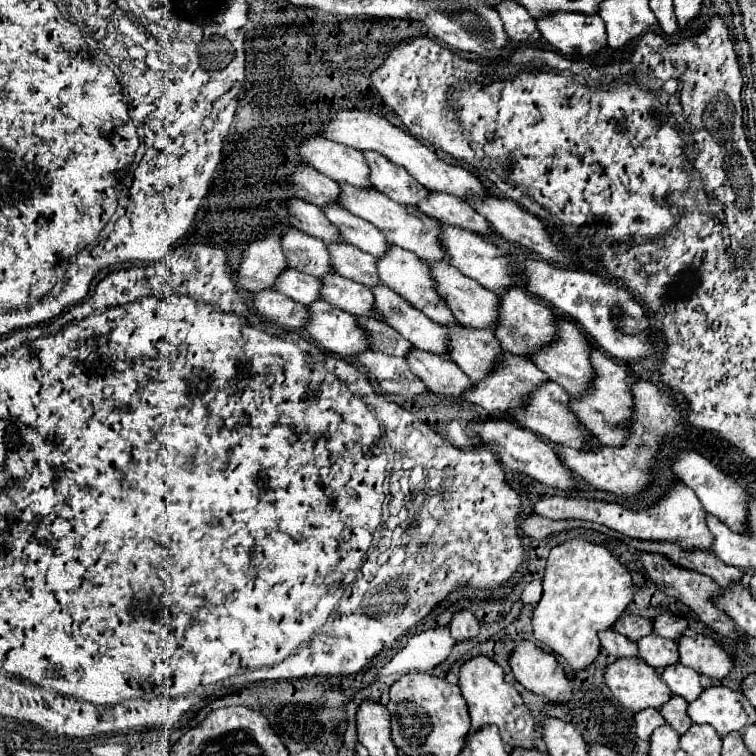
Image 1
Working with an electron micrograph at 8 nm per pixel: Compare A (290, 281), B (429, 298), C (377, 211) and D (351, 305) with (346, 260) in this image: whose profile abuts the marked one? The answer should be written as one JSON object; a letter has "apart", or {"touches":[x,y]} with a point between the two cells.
{"A":"apart","B":{"touches":[376,271]},"C":"apart","D":{"touches":[352,279]}}

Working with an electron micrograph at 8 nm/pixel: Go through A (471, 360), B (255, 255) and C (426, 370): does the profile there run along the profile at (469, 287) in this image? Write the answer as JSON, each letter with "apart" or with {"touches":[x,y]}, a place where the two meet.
{"A":{"touches":[472,327]},"B":"apart","C":"apart"}

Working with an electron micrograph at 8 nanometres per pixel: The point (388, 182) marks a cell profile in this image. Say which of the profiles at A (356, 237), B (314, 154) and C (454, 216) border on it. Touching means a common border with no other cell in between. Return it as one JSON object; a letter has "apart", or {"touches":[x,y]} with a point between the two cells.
{"A":"apart","B":{"touches":[368,167]},"C":{"touches":[423,198]}}

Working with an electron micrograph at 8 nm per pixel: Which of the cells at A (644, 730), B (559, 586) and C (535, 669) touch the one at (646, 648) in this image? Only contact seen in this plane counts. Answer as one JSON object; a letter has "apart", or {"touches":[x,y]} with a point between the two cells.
{"A":"apart","B":"apart","C":"apart"}

